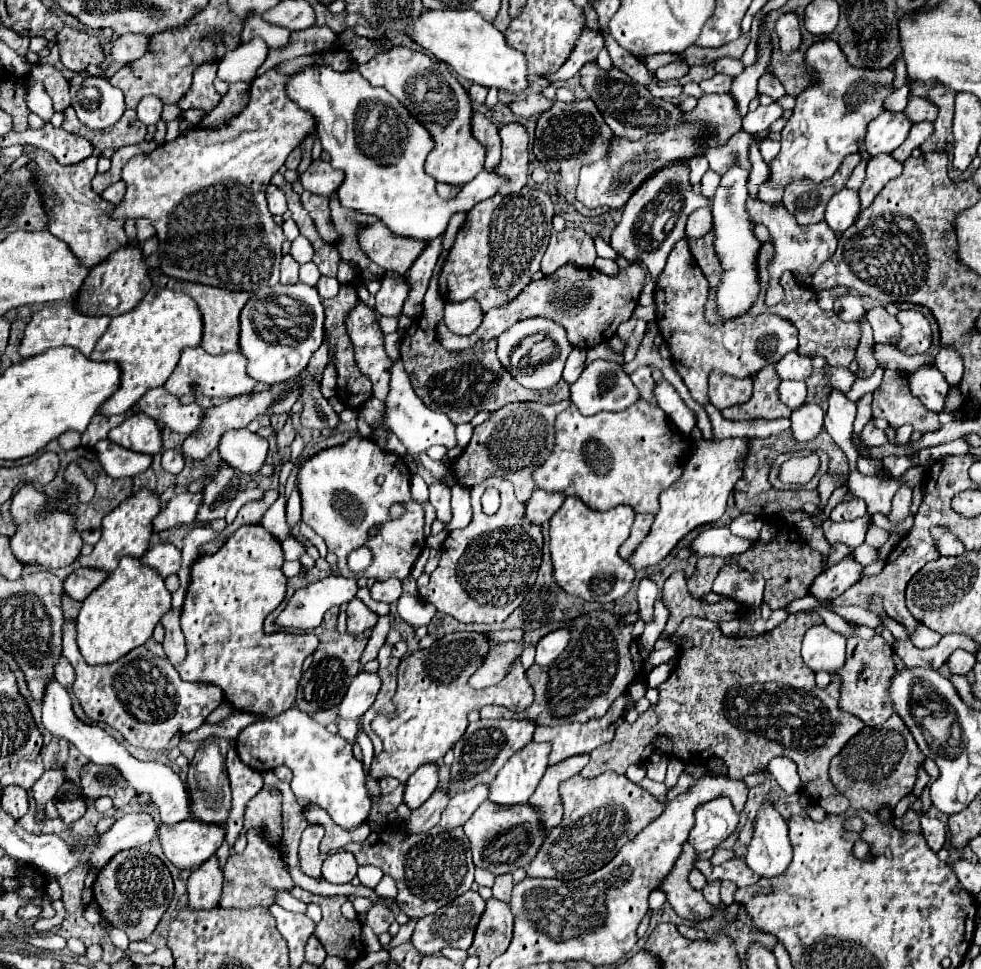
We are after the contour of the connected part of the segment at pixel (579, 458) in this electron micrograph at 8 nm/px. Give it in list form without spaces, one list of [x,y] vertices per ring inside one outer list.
[[[637,400],[627,410],[621,412],[599,412],[595,416],[583,416],[573,404],[561,412],[555,420],[555,448],[549,458],[535,468],[533,482],[535,488],[545,492],[559,492],[563,496],[577,496],[591,510],[611,510],[615,506],[631,506],[635,512],[659,512],[657,496],[669,488],[683,474],[685,458],[693,448],[691,436],[681,436],[671,418],[651,402]]]

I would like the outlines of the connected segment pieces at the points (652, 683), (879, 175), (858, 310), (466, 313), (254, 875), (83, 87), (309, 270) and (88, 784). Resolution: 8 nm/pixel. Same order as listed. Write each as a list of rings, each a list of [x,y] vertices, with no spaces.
[[[671,670],[669,671],[651,671],[646,677],[647,686],[650,688],[657,688],[670,676]]]
[[[881,154],[881,156],[875,156],[867,162],[867,174],[865,174],[865,180],[859,188],[859,202],[861,202],[861,210],[865,210],[873,200],[875,196],[881,192],[881,188],[897,178],[899,174],[903,172],[903,164],[893,160],[889,154]]]
[[[851,294],[839,295],[834,302],[834,312],[846,322],[857,322],[865,314],[861,298]]]
[[[465,300],[459,304],[447,302],[445,304],[445,324],[453,334],[469,336],[473,334],[483,322],[483,310],[477,300]]]
[[[249,828],[247,830],[245,852],[243,854],[231,854],[227,858],[223,874],[225,874],[225,882],[223,882],[223,894],[221,894],[219,906],[225,906],[225,908],[233,908],[233,906],[249,908],[249,904],[273,906],[279,890],[289,892],[295,888],[291,874],[285,870],[281,850],[267,840],[267,836],[261,828]]]
[[[87,76],[81,84],[71,86],[71,106],[77,118],[95,130],[113,126],[125,112],[123,92],[105,78]]]
[[[308,262],[300,266],[299,269],[299,281],[308,284],[310,286],[315,286],[321,277],[319,269],[313,262]]]
[[[87,762],[81,768],[81,794],[97,800],[103,796],[109,796],[115,804],[115,808],[123,808],[129,804],[129,800],[137,794],[117,772],[115,766],[99,766],[93,762]]]

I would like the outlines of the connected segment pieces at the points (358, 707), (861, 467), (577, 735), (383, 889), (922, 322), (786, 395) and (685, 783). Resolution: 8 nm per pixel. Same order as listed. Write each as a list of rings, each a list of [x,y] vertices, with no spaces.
[[[361,670],[353,678],[343,702],[339,704],[339,718],[359,720],[371,708],[371,704],[375,702],[379,688],[381,688],[379,674]]]
[[[861,456],[857,460],[857,470],[861,474],[877,474],[877,472],[883,470],[883,464],[881,464],[881,460],[873,460],[873,458],[863,458]]]
[[[629,694],[619,696],[613,706],[609,708],[609,712],[601,718],[601,720],[591,720],[589,724],[565,724],[565,726],[557,726],[557,728],[535,728],[533,734],[533,742],[549,742],[551,744],[551,754],[549,754],[549,766],[559,764],[565,758],[571,756],[579,756],[579,754],[591,754],[597,746],[607,744],[613,740],[615,728],[617,724],[621,724],[625,720],[625,714],[633,708],[633,700],[629,698]]]
[[[383,876],[381,882],[377,884],[375,888],[377,896],[383,896],[383,898],[395,898],[397,896],[397,886],[395,886],[395,880],[391,876]]]
[[[903,310],[895,318],[901,324],[901,334],[895,342],[895,348],[911,356],[927,352],[931,346],[931,328],[925,316],[917,310]]]
[[[783,380],[779,384],[779,400],[787,404],[791,410],[799,408],[805,402],[805,382]]]
[[[681,774],[679,776],[679,782],[677,782],[677,786],[673,788],[673,790],[669,790],[669,800],[673,800],[673,796],[677,796],[677,794],[681,794],[681,792],[685,792],[685,788],[689,788],[689,784],[693,784],[695,780],[689,776],[689,774]]]

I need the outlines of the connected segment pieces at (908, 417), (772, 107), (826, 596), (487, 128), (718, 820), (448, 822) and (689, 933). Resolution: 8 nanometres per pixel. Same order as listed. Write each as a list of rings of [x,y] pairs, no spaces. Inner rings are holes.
[[[885,370],[883,382],[879,388],[873,392],[873,416],[875,418],[885,418],[889,424],[913,424],[915,430],[939,430],[939,418],[935,412],[929,412],[911,392],[909,392],[909,382],[903,372],[897,370]]]
[[[769,104],[769,106],[759,106],[755,112],[749,112],[743,120],[743,130],[749,132],[751,136],[761,134],[769,130],[769,126],[783,116],[783,108],[779,104]]]
[[[847,556],[847,560],[841,560],[833,568],[827,568],[825,572],[821,572],[813,580],[809,594],[815,596],[819,602],[833,600],[841,596],[849,586],[859,582],[861,574],[863,574],[863,568],[853,560],[853,556]]]
[[[473,112],[471,132],[473,132],[475,140],[479,144],[483,144],[483,148],[487,150],[485,170],[487,172],[493,172],[493,168],[497,166],[497,160],[501,158],[501,140],[499,140],[497,126],[491,120],[487,120],[481,112]]]
[[[719,798],[703,804],[695,812],[695,828],[689,834],[689,844],[705,854],[717,848],[729,834],[735,832],[739,824],[739,814],[733,810],[729,798]]]
[[[477,784],[477,788],[471,788],[469,792],[461,792],[453,796],[441,814],[439,826],[449,828],[449,830],[463,826],[475,812],[475,808],[479,808],[479,804],[487,800],[487,794],[489,794],[489,786]]]
[[[679,924],[679,926],[677,926],[677,930],[679,930],[679,934],[681,934],[681,936],[685,936],[685,938],[689,938],[689,940],[707,940],[707,934],[705,934],[703,930],[695,928],[695,926]]]

